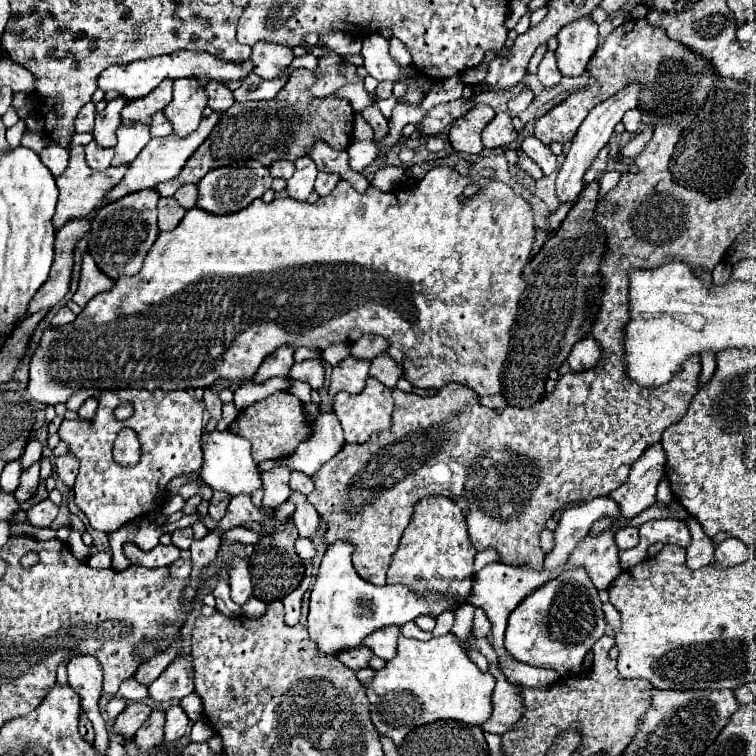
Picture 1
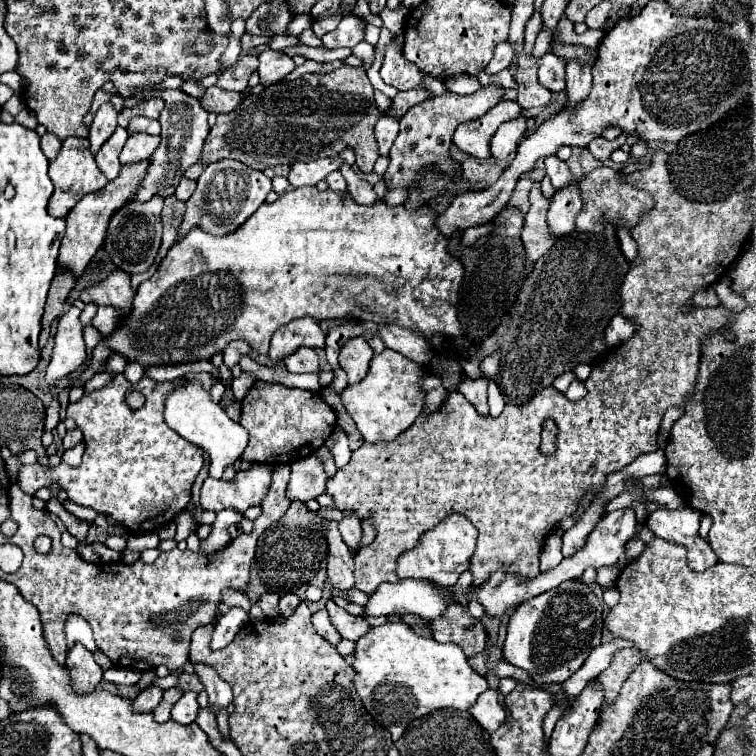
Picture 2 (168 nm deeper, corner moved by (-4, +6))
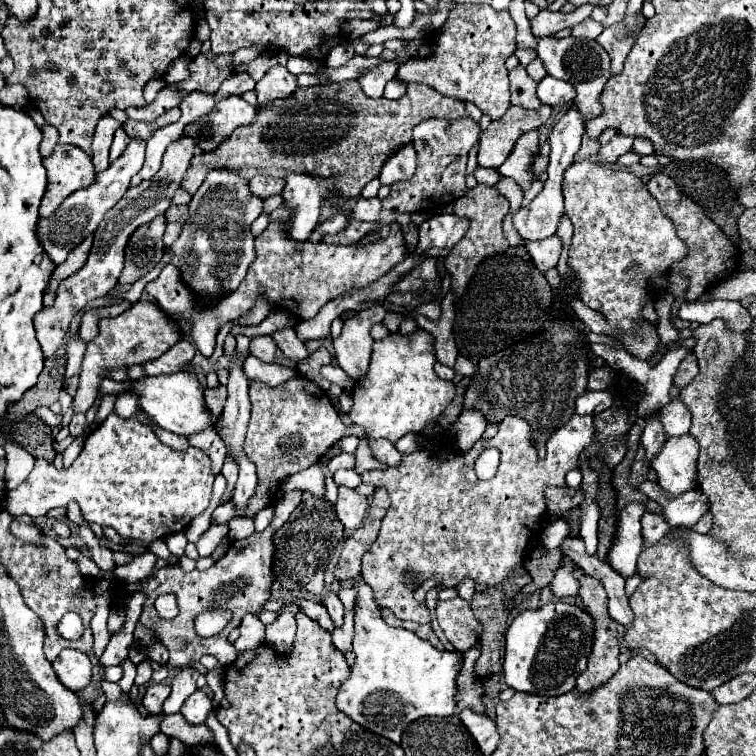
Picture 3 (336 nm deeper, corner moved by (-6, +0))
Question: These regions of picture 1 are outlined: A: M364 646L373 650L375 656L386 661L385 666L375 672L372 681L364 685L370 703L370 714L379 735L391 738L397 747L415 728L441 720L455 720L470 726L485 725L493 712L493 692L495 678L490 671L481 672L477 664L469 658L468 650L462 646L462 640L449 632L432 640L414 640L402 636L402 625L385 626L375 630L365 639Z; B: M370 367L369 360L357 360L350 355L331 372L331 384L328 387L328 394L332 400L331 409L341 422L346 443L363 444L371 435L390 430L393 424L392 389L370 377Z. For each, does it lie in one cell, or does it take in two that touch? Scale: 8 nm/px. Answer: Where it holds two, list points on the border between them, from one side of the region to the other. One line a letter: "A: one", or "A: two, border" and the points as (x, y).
A: two, border (401, 636), (396, 640), (396, 654), (386, 661)
B: two, border (370, 377), (360, 392), (353, 394), (342, 390), (332, 400)

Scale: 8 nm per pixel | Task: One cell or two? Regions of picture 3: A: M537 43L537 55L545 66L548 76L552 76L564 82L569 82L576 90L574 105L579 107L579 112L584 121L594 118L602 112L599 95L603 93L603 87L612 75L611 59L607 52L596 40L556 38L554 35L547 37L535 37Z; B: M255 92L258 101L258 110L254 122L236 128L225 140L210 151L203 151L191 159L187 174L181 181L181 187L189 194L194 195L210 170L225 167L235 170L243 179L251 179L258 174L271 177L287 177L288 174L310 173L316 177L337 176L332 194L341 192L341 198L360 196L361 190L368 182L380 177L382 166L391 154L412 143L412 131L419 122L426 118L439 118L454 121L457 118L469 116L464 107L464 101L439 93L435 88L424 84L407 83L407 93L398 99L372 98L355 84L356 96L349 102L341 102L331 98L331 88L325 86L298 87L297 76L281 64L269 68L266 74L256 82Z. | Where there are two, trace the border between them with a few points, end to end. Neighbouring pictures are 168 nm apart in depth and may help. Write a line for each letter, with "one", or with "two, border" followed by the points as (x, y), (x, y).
A: one
B: two, border (297, 86), (288, 96), (276, 97), (272, 101), (258, 106)

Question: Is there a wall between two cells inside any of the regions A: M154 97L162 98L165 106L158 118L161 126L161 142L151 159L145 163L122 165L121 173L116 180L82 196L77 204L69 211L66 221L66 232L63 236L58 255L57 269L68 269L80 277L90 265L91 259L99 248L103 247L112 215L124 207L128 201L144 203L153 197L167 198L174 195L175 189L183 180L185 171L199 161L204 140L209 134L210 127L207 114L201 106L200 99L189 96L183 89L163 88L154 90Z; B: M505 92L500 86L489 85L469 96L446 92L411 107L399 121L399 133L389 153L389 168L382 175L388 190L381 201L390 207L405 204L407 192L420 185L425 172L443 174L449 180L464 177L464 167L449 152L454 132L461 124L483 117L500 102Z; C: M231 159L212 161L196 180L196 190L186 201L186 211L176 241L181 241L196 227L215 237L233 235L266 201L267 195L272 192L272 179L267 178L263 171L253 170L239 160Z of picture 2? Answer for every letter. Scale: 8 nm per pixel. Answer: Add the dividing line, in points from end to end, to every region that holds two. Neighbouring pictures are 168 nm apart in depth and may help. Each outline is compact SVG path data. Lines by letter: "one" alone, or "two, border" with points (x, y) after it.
A: two, border (148, 161), (144, 175), (128, 198), (129, 200)
B: one
C: one

